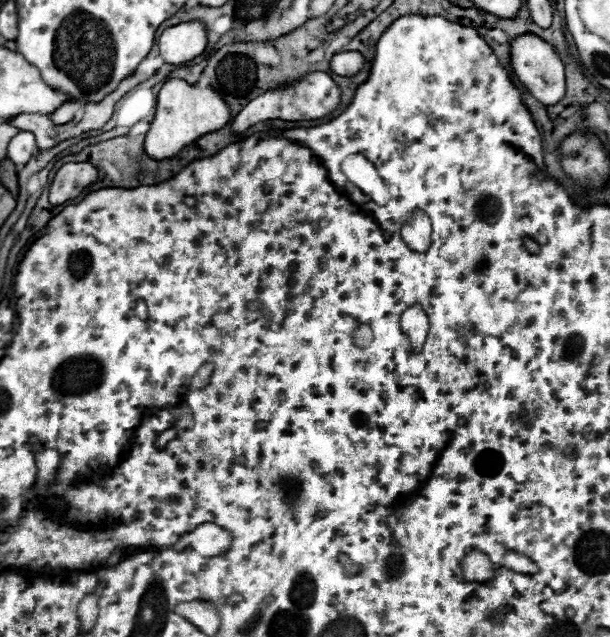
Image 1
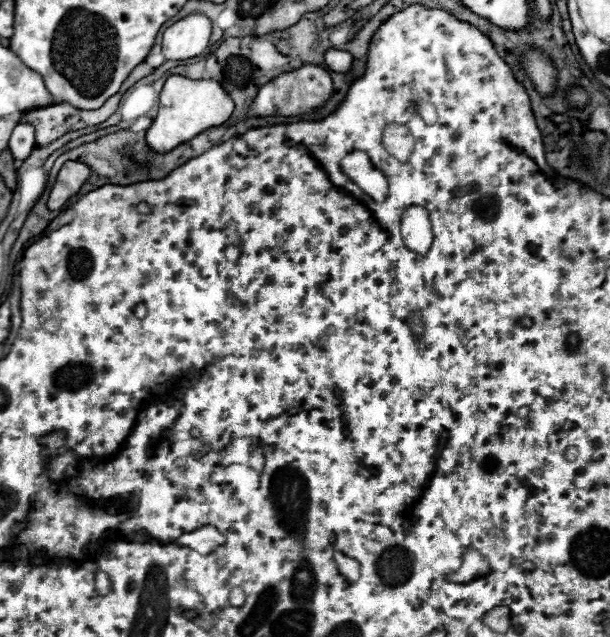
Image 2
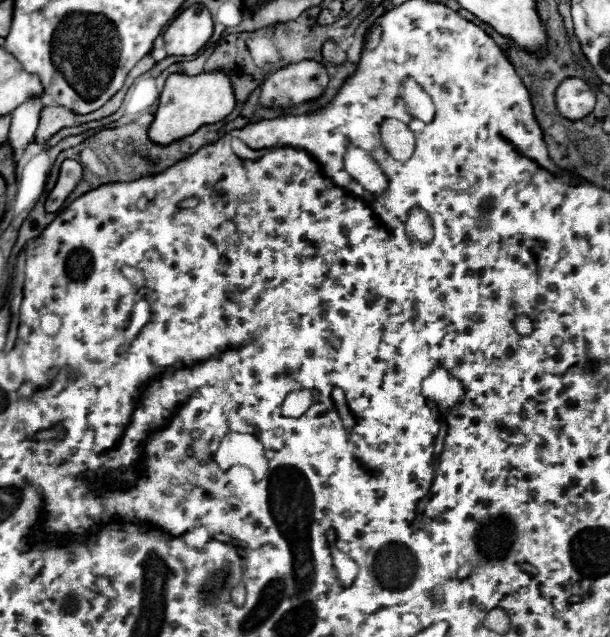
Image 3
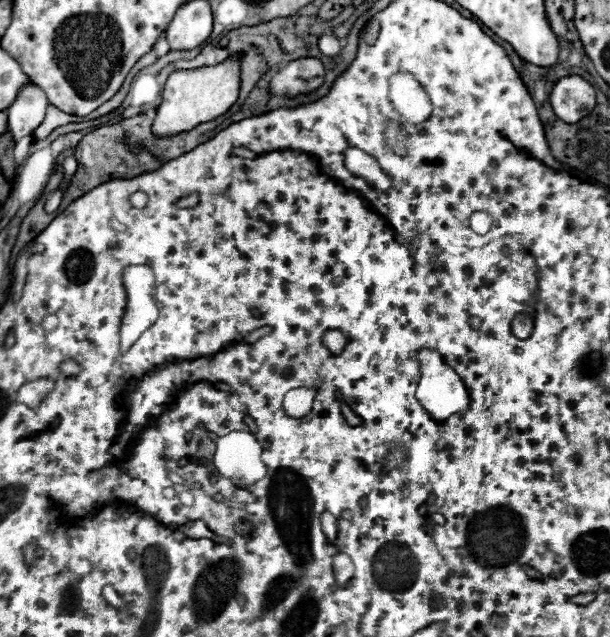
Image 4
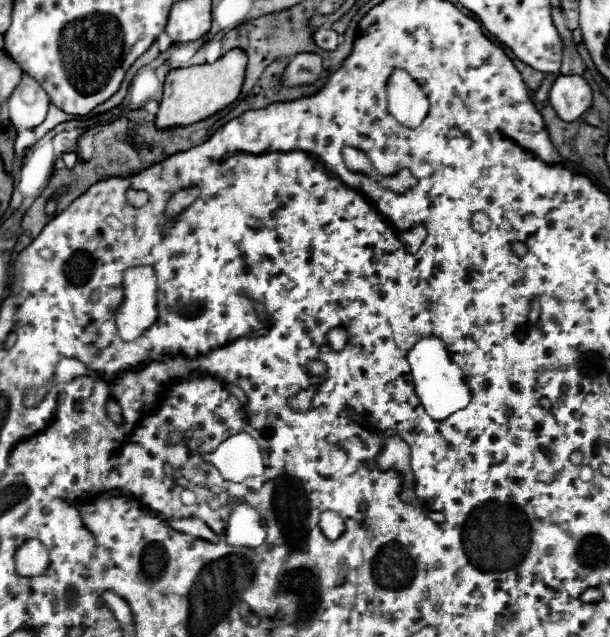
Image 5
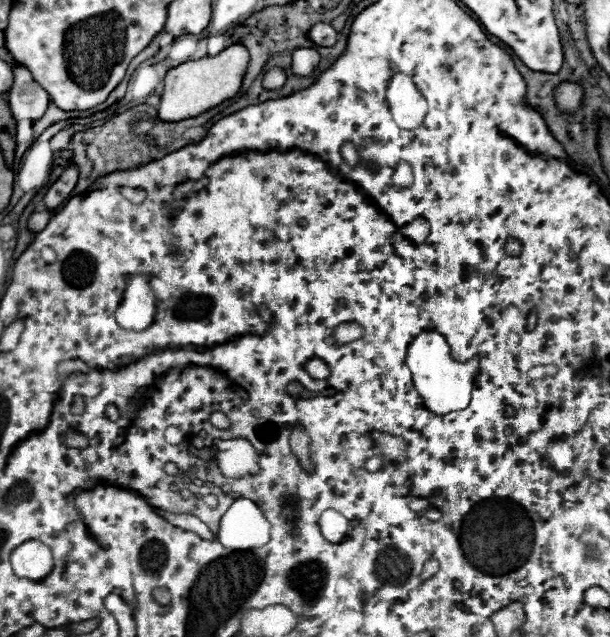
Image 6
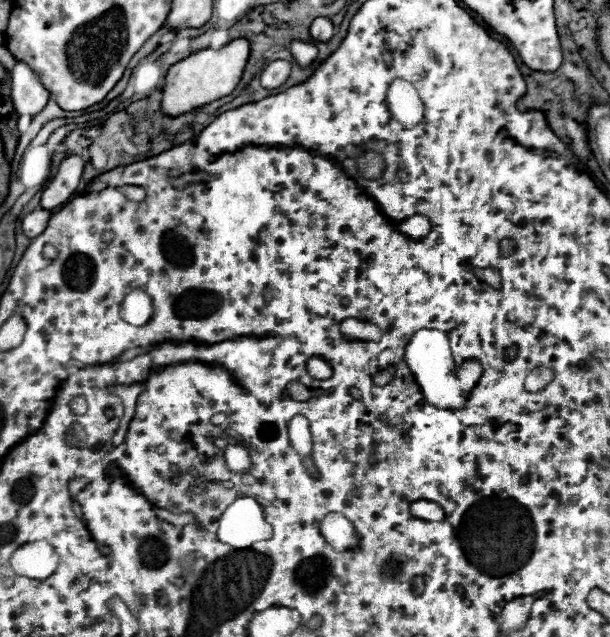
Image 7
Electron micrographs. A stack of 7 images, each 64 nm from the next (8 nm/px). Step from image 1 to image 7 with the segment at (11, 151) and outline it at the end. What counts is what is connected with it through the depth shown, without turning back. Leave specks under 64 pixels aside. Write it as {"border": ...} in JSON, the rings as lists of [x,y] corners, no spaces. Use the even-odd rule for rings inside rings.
{"border":[[[16,62],[12,74],[12,100],[18,114],[38,114],[50,100],[50,92],[40,82],[38,74],[24,62]]]}

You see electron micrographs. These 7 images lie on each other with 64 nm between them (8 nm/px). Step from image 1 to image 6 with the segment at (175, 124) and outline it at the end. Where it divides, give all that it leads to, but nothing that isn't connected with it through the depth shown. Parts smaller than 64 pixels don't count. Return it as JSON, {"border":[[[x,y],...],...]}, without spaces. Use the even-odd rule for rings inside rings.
{"border":[[[232,44],[216,56],[188,60],[170,68],[164,78],[164,92],[158,108],[160,120],[184,120],[186,116],[198,116],[198,112],[206,112],[206,108],[214,108],[214,104],[236,96],[246,74],[248,58],[248,48],[244,44]]]}

